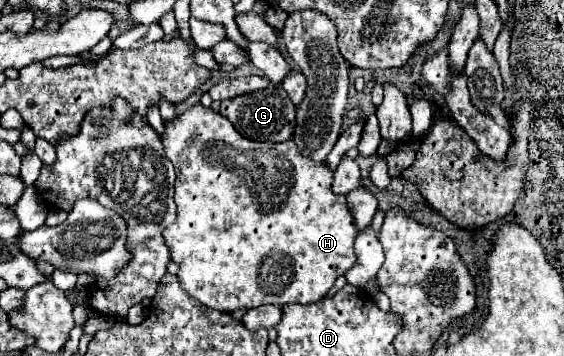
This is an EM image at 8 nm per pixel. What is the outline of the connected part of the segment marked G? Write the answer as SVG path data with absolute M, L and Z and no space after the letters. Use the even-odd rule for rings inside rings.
M257 90L251 94L241 94L221 102L219 112L229 118L239 134L257 142L285 142L291 138L295 128L295 106L287 94L267 94L267 90Z

